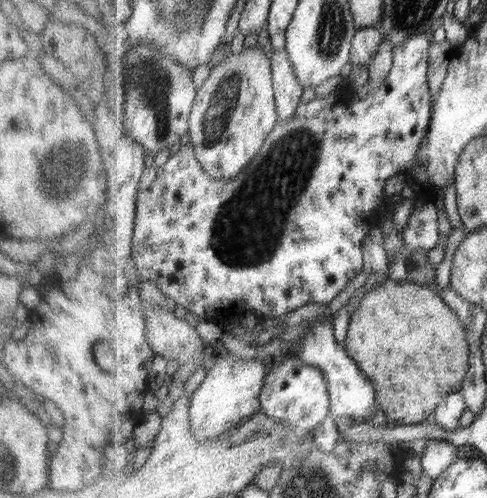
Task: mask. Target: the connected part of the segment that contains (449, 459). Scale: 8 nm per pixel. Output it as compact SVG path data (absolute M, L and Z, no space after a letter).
M426 440L425 447L420 454L424 475L428 475L432 479L432 482L434 482L439 475L443 474L452 464L455 464L461 455L462 449L451 441Z

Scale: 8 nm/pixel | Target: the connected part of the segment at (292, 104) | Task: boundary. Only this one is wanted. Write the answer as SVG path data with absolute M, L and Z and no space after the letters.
M285 48L272 52L271 59L279 123L296 117L295 112L299 108L299 102L302 102L305 88L296 77L293 63Z

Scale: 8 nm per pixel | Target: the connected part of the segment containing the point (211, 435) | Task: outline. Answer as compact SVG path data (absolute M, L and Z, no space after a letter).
M228 352L227 356L218 356L217 360L208 371L208 376L199 389L193 393L192 407L189 410L192 416L193 433L197 441L207 441L227 435L235 427L253 419L261 408L261 392L265 385L265 376L267 376L267 365L259 360L246 360L239 358L238 353Z

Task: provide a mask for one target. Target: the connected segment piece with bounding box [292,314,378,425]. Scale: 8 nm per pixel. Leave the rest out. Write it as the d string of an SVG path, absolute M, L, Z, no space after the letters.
M324 315L318 316L314 327L309 329L309 333L299 337L299 348L292 351L298 353L298 357L303 364L315 366L323 372L328 382L328 390L331 400L332 414L335 417L350 417L356 424L367 424L369 416L373 414L375 406L377 406L376 388L373 386L372 380L359 369L357 362L353 360L345 349L335 342L333 336L333 327L329 323L321 323L319 319Z

